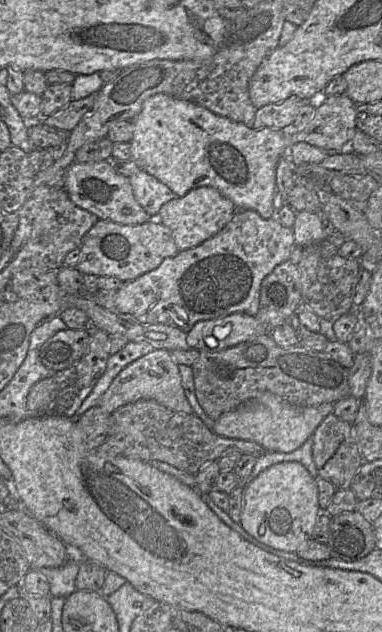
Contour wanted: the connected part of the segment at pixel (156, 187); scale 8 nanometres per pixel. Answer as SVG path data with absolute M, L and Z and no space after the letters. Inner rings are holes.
M142 169L131 175L129 180L136 201L152 219L156 219L165 203L177 197L168 186Z

